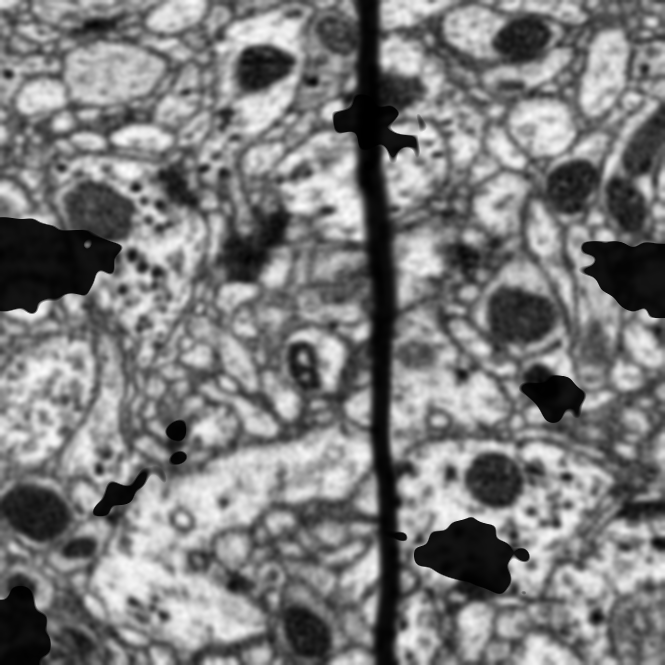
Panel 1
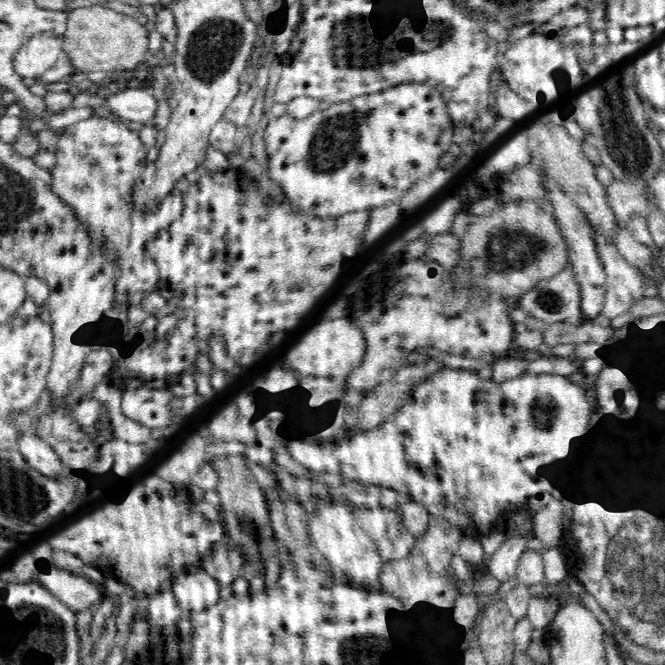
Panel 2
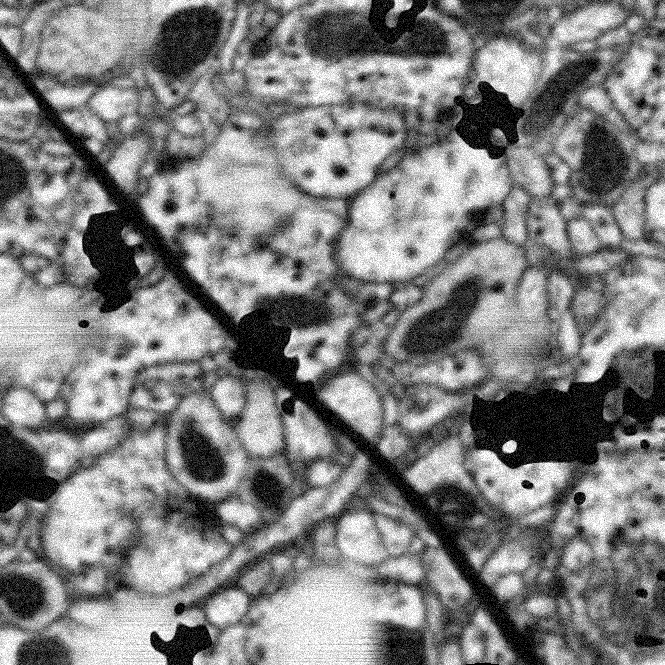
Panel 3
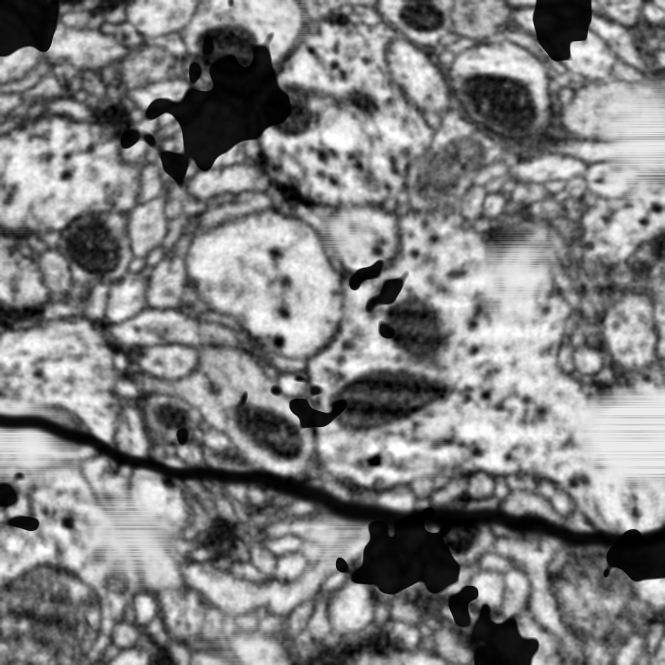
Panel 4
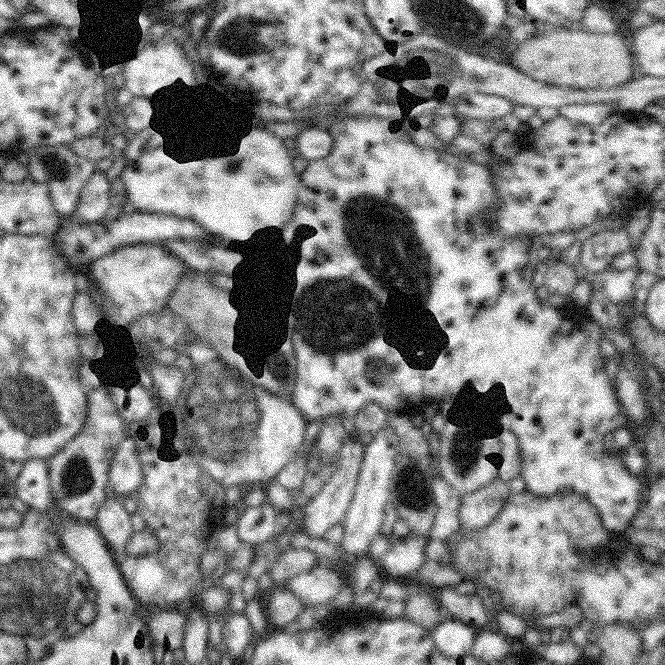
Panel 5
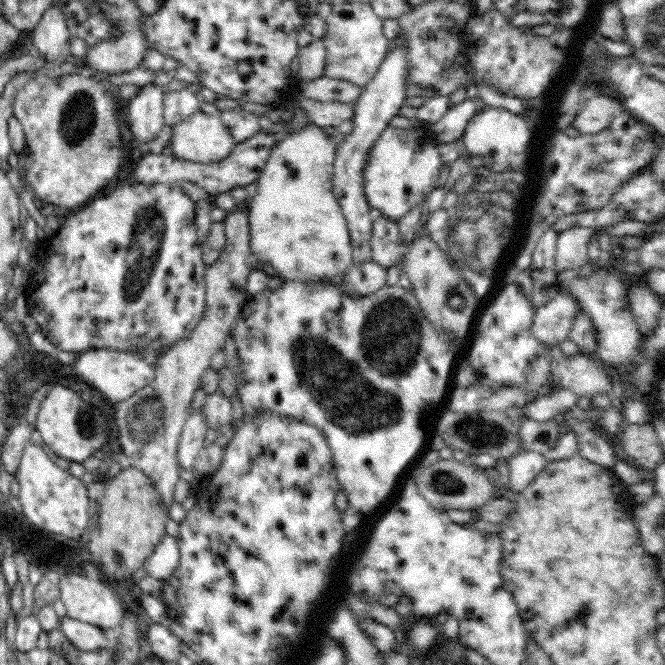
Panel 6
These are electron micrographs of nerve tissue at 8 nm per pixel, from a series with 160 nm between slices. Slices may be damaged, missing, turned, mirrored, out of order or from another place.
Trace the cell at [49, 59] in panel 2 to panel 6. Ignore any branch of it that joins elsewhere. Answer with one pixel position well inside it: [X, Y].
[90, 600]

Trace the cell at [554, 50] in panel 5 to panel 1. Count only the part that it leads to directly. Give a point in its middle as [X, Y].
[103, 73]

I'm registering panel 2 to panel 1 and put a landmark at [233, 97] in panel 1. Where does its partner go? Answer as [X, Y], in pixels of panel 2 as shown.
[187, 62]

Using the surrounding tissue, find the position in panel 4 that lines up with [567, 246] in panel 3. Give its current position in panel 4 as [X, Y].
[130, 310]

